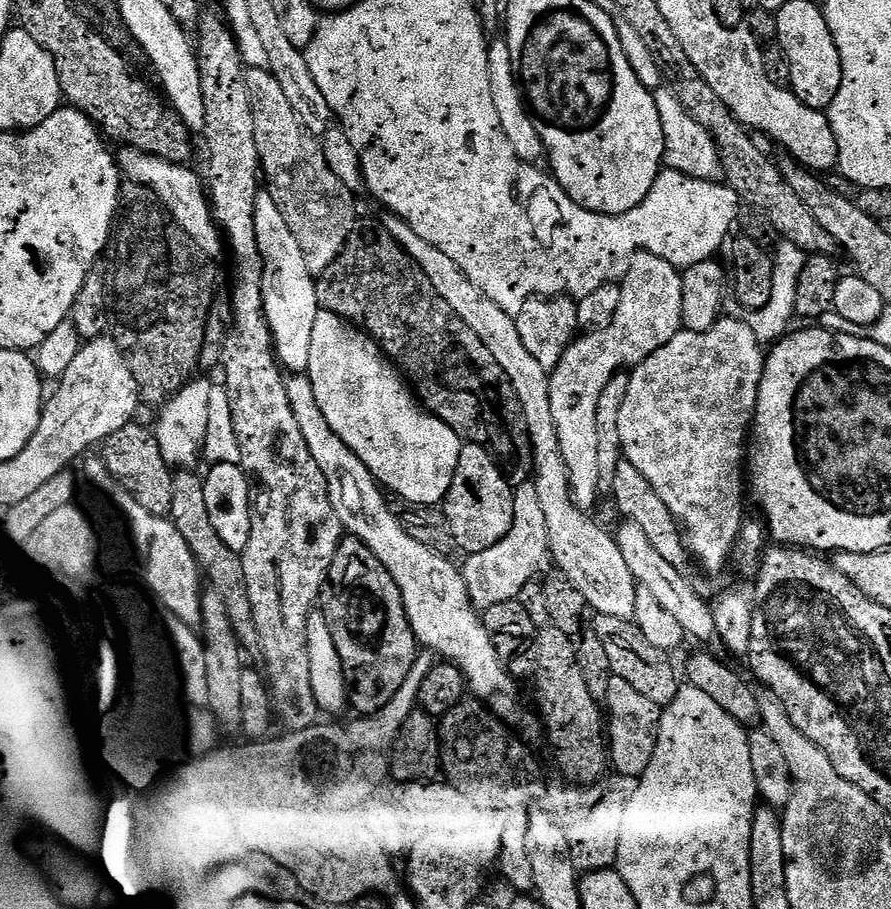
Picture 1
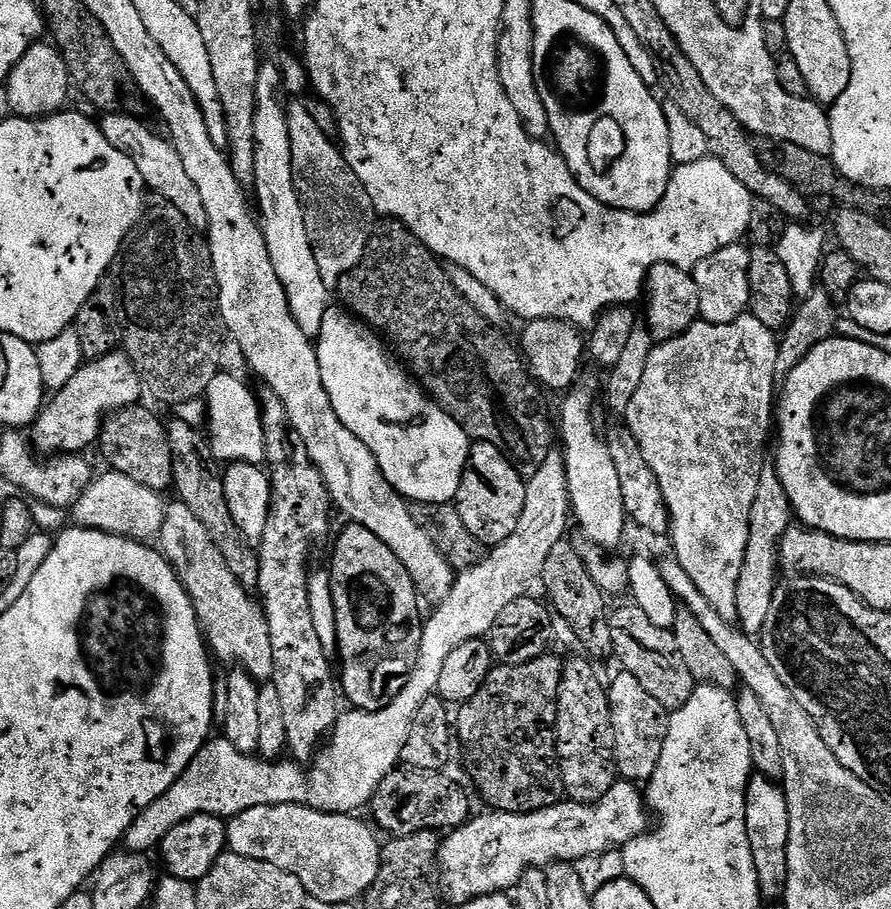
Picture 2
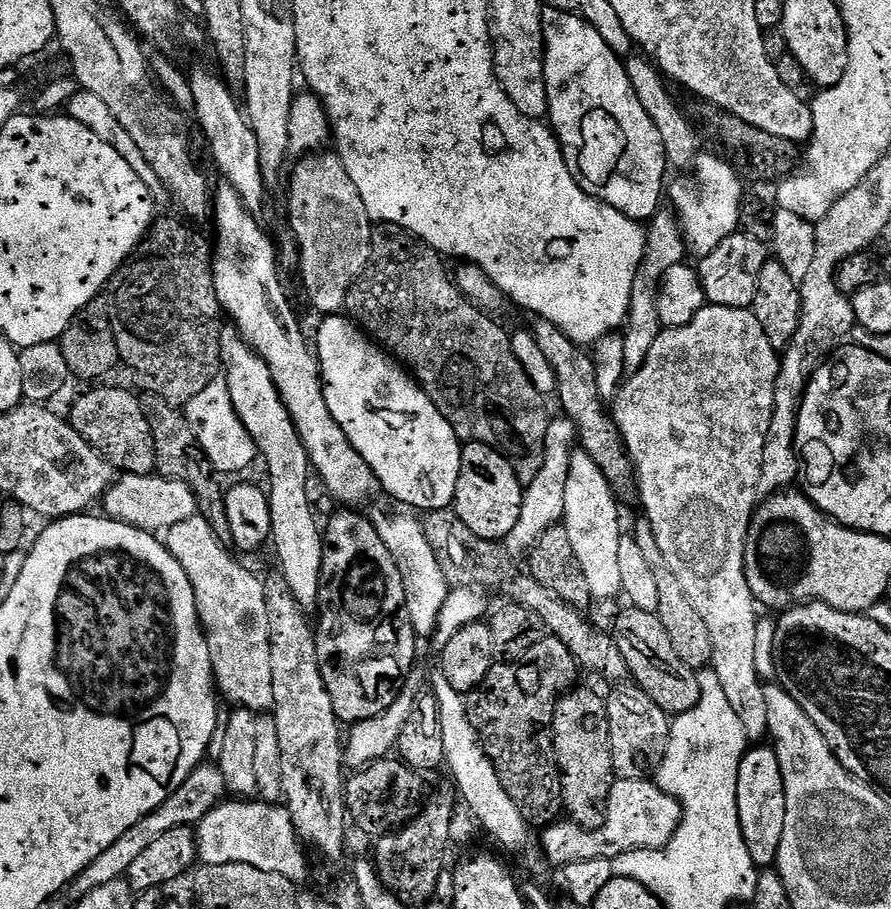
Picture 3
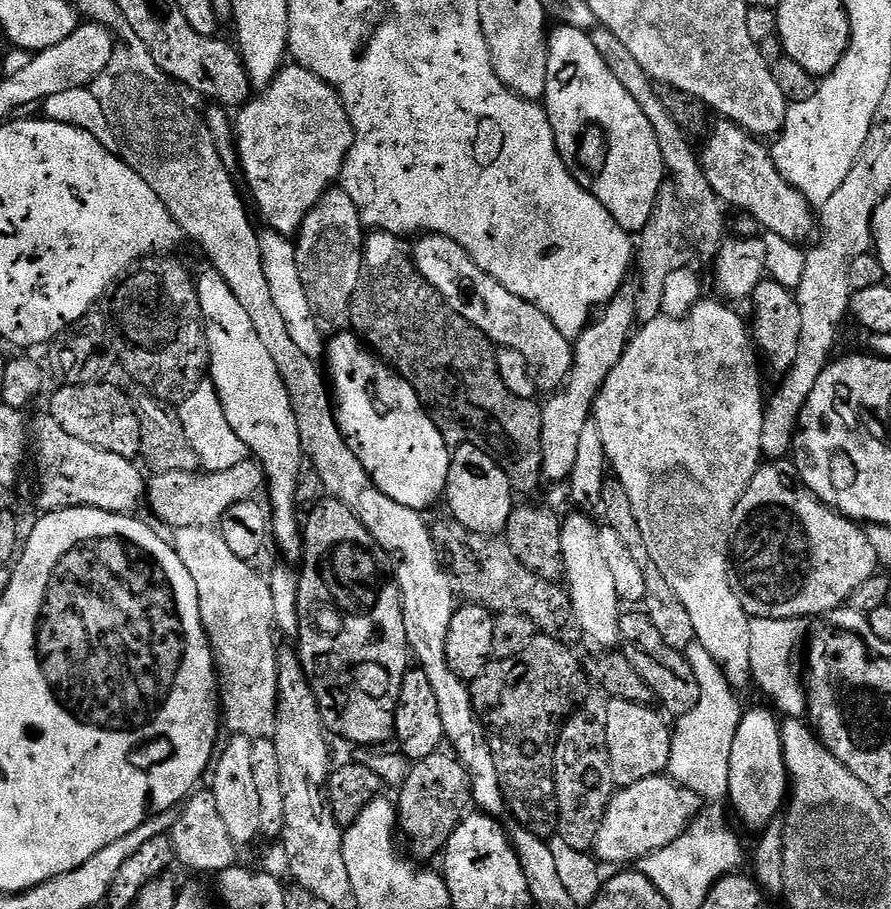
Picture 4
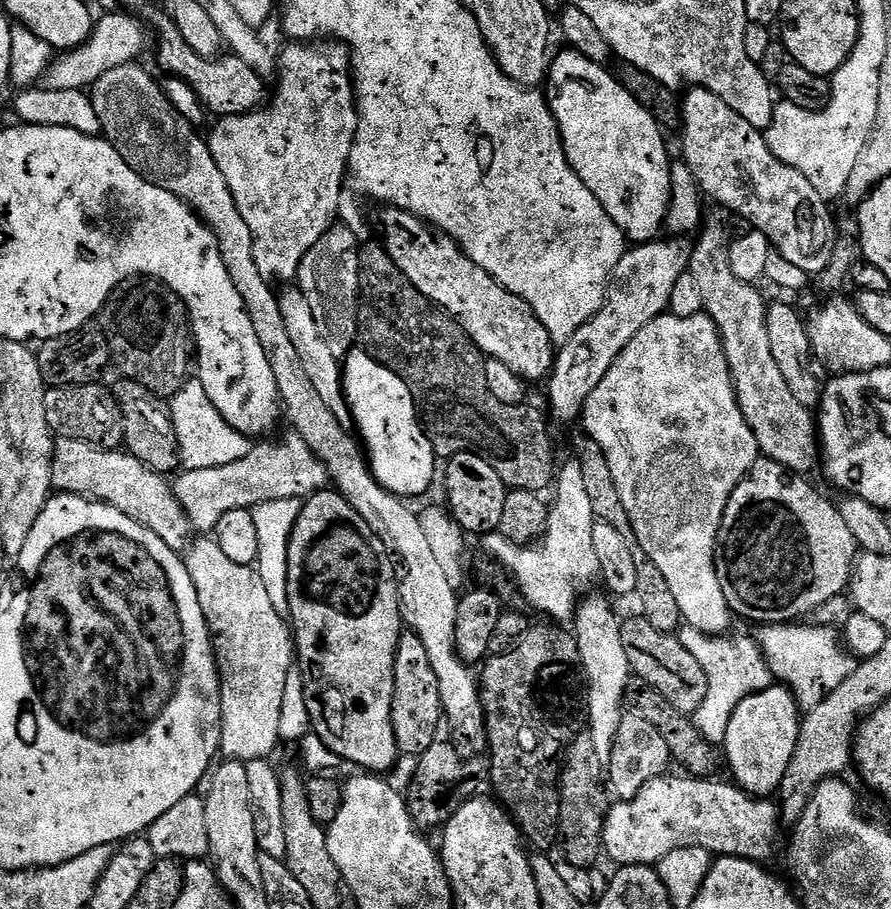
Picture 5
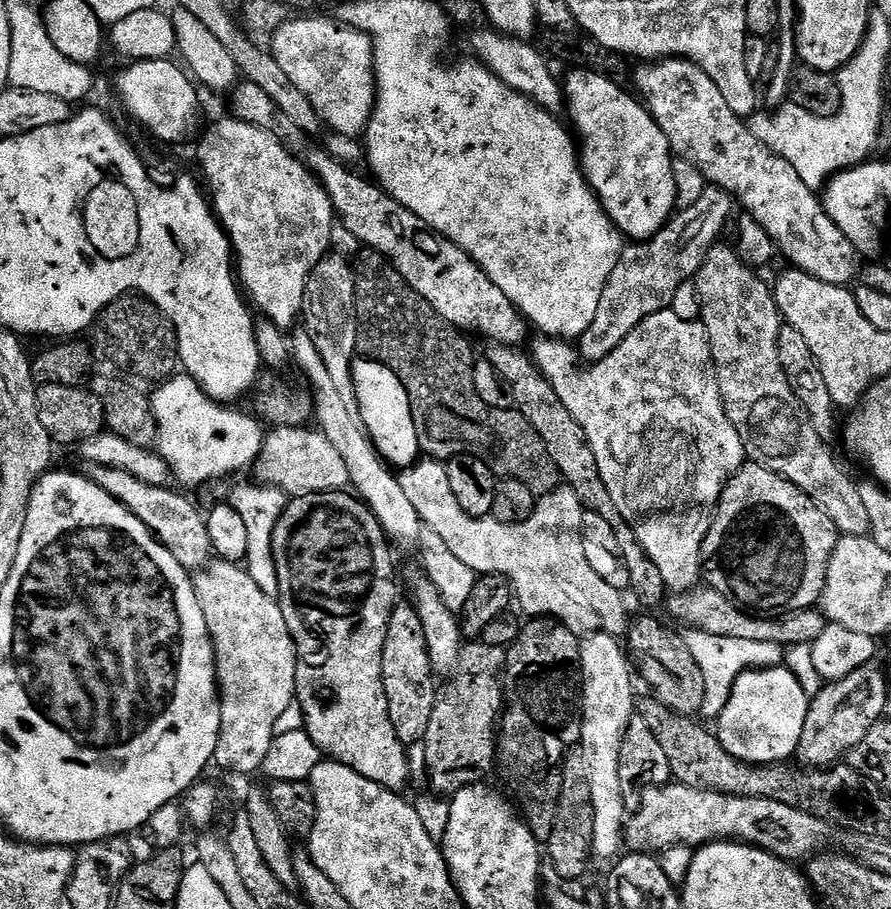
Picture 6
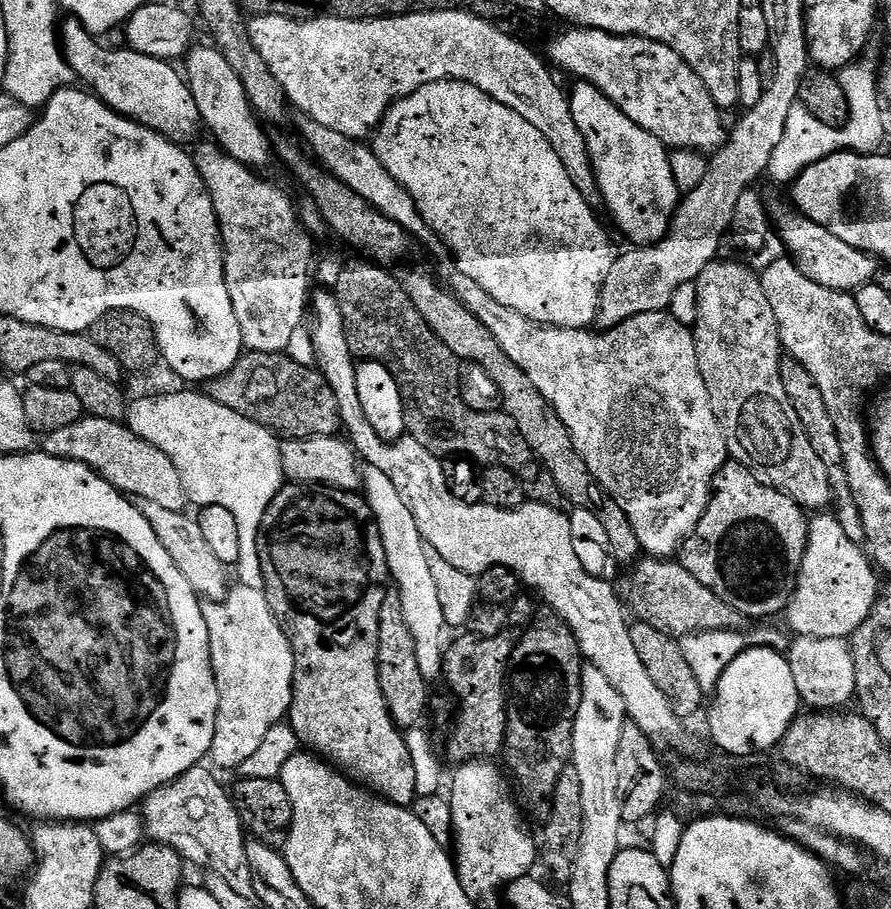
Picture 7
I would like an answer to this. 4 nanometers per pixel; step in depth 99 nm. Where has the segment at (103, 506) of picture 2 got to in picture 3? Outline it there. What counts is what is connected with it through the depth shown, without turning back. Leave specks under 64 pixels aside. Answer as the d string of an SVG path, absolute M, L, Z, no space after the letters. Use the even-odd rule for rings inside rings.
M153 474L150 476L121 475L113 479L102 497L103 515L109 520L117 520L123 524L134 526L143 532L153 534L167 533L169 528L178 526L178 522L186 522L186 518L198 515L197 500L188 485L181 481L167 480L165 476Z

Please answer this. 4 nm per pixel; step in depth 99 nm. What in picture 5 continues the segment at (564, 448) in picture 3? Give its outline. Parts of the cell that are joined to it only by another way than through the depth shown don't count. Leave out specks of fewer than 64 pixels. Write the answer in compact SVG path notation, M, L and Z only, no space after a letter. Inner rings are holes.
M676 238L664 239L649 240L646 244L637 244L625 251L618 266L614 266L608 294L598 314L583 324L574 338L559 345L552 375L546 381L553 421L556 419L560 424L572 424L576 420L577 423L583 417L590 394L594 394L598 382L606 378L618 354L630 346L630 338L634 338L642 326L668 312L670 294L674 294L678 278L682 278L682 274L688 271L688 264L692 261L692 248L679 244Z

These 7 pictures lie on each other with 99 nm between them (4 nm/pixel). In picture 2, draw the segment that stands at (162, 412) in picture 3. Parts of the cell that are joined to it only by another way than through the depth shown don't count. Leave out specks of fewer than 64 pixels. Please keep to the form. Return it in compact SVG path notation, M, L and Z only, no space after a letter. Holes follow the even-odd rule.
M174 418L167 423L168 445L171 452L172 486L176 488L177 499L190 509L190 514L202 523L211 542L222 555L222 560L229 567L230 574L238 578L239 584L249 594L255 593L260 585L260 560L257 551L238 530L237 523L230 515L226 503L224 481L212 468L216 464L211 445L203 433L186 422Z

